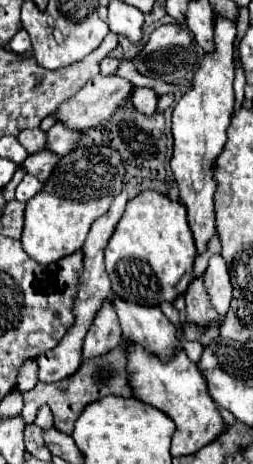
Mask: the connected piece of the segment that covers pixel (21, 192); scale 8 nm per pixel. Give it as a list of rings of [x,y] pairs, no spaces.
[[[24,175],[24,179],[22,179],[20,185],[16,187],[16,199],[18,199],[18,201],[28,201],[28,199],[34,197],[42,187],[44,187],[44,185],[42,185],[36,177]]]

